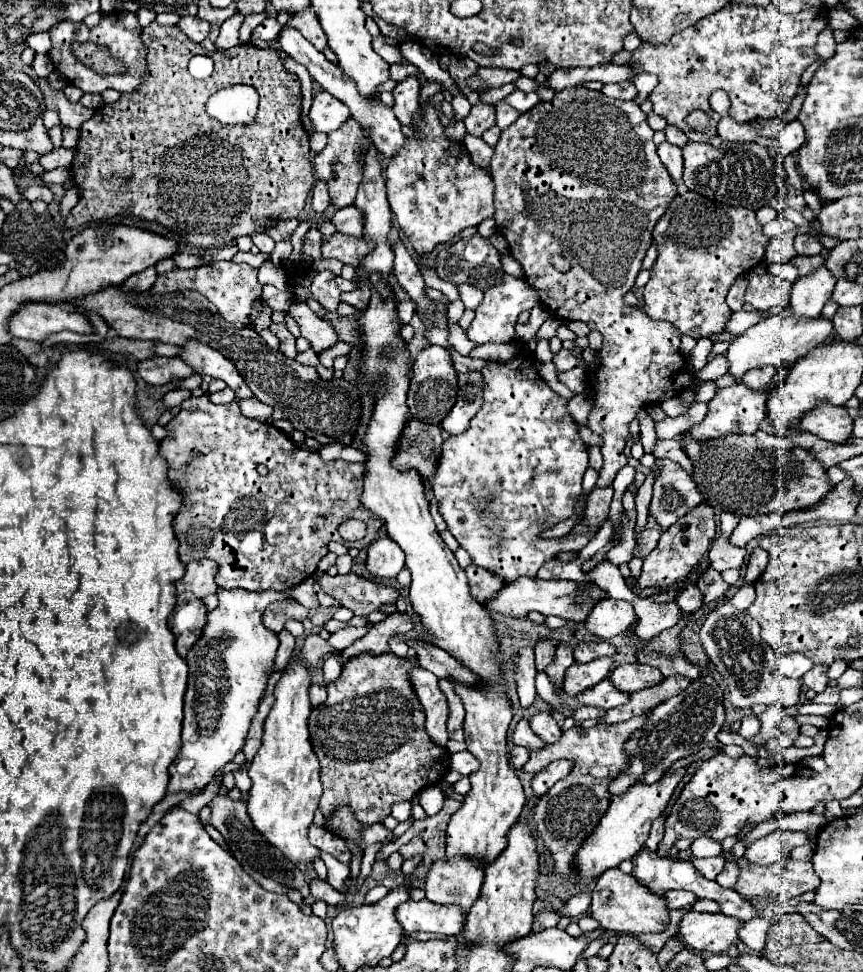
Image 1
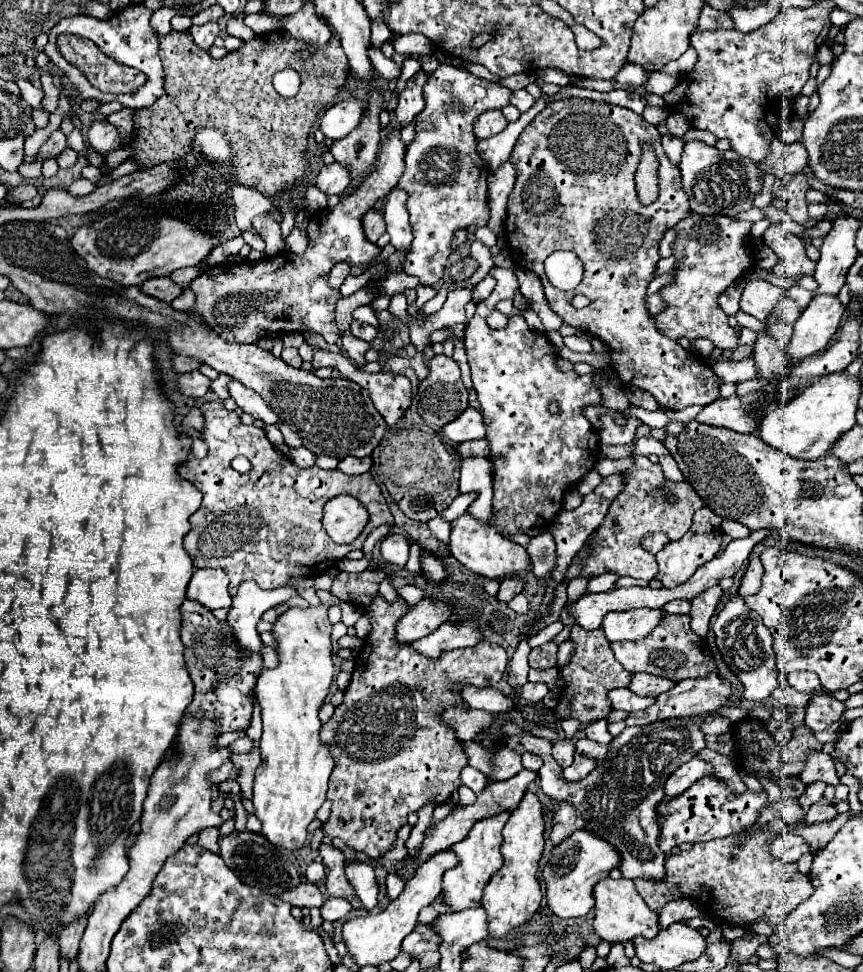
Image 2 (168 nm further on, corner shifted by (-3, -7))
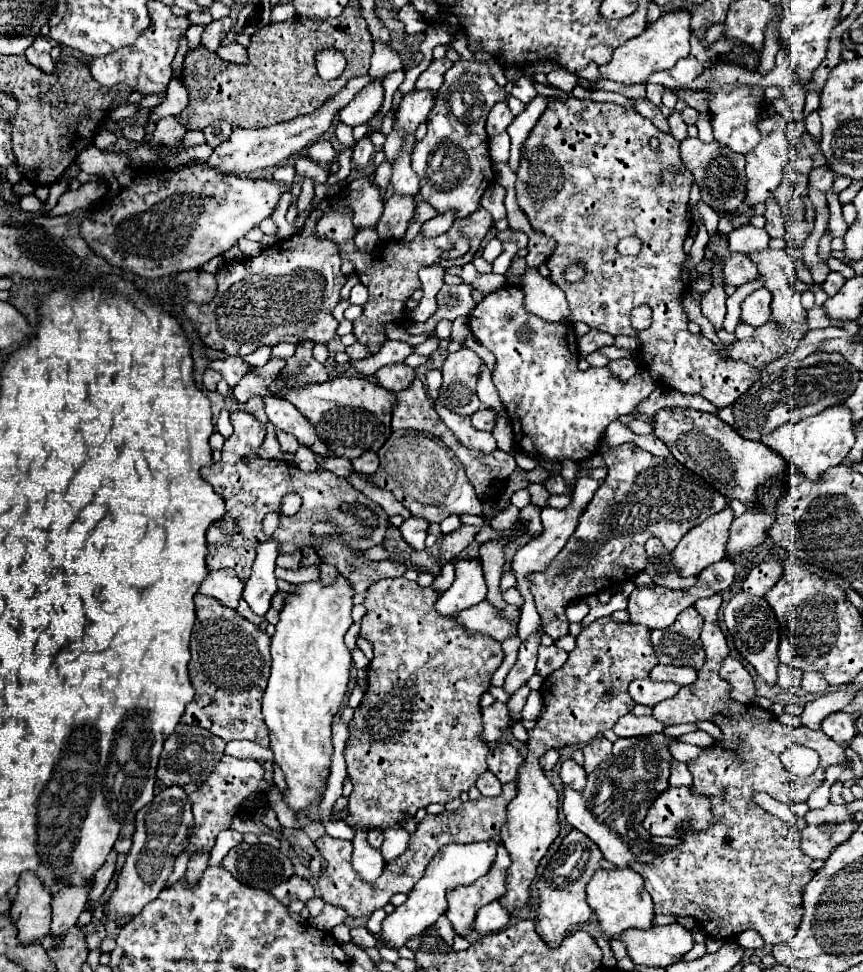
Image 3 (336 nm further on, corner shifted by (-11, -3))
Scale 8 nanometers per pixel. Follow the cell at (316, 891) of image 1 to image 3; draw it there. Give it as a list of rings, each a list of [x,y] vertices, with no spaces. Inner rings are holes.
[[[292,876],[288,882],[272,888],[270,894],[276,896],[286,906],[290,906],[294,900],[300,900],[300,902],[306,904],[308,900],[312,900],[316,896],[314,886],[306,878],[300,878],[300,876]]]

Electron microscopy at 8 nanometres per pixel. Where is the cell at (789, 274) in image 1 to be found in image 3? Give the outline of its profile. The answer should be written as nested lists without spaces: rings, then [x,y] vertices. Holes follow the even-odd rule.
[[[830,272],[828,278],[824,280],[822,288],[824,288],[824,292],[830,296],[830,294],[836,294],[836,290],[840,290],[842,284],[844,284],[844,276],[838,274],[838,272]]]

